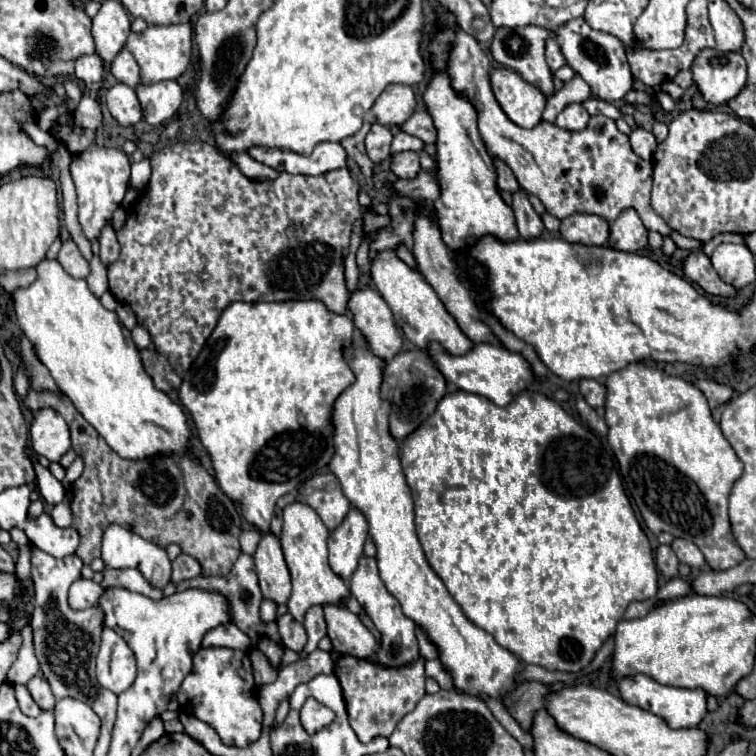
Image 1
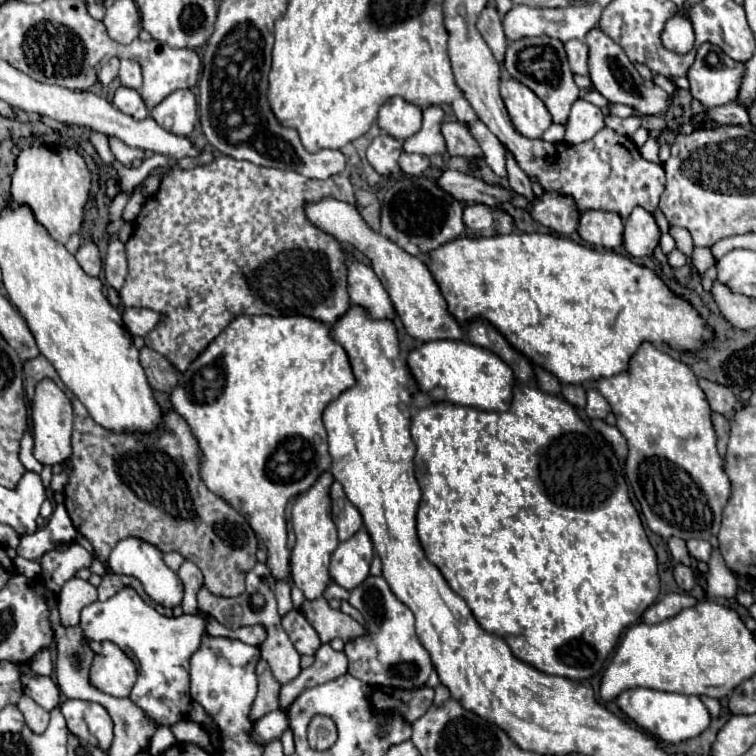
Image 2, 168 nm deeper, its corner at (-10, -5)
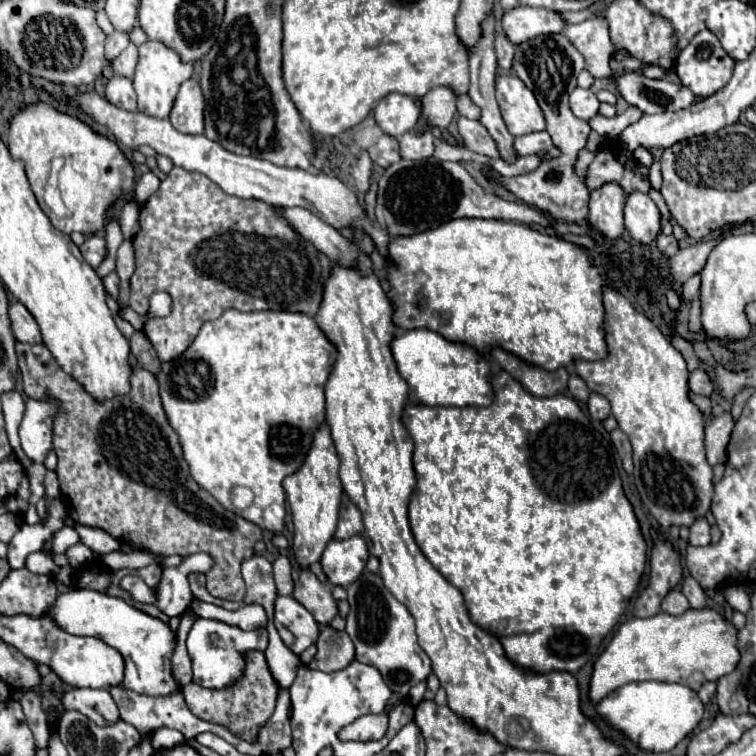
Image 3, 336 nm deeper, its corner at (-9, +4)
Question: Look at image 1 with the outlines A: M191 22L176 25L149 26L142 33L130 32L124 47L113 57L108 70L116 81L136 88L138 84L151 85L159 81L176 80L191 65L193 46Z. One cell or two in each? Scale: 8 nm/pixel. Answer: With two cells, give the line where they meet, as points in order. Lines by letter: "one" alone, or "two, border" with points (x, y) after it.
A: two, border (123, 48), (132, 55), (137, 64), (140, 83)

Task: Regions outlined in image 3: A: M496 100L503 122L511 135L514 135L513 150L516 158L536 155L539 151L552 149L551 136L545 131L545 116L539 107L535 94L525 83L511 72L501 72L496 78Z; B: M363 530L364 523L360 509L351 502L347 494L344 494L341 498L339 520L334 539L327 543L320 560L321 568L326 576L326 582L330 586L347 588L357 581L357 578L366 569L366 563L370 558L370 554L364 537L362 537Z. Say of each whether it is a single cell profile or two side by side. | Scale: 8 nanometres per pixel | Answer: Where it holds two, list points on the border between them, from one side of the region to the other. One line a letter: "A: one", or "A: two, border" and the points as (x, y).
A: two, border (544, 130), (528, 132), (514, 137)
B: two, border (361, 536), (356, 534), (343, 539), (334, 538)

